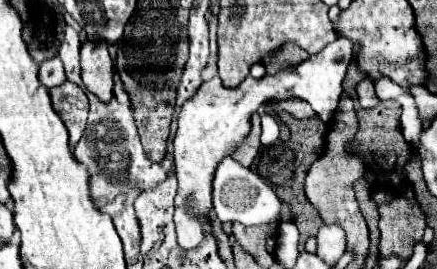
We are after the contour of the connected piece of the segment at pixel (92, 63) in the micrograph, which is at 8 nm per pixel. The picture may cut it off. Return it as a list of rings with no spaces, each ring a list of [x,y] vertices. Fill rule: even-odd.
[[[86,41],[80,49],[80,69],[84,87],[92,91],[100,101],[108,103],[114,95],[114,63],[108,55],[106,43]]]

